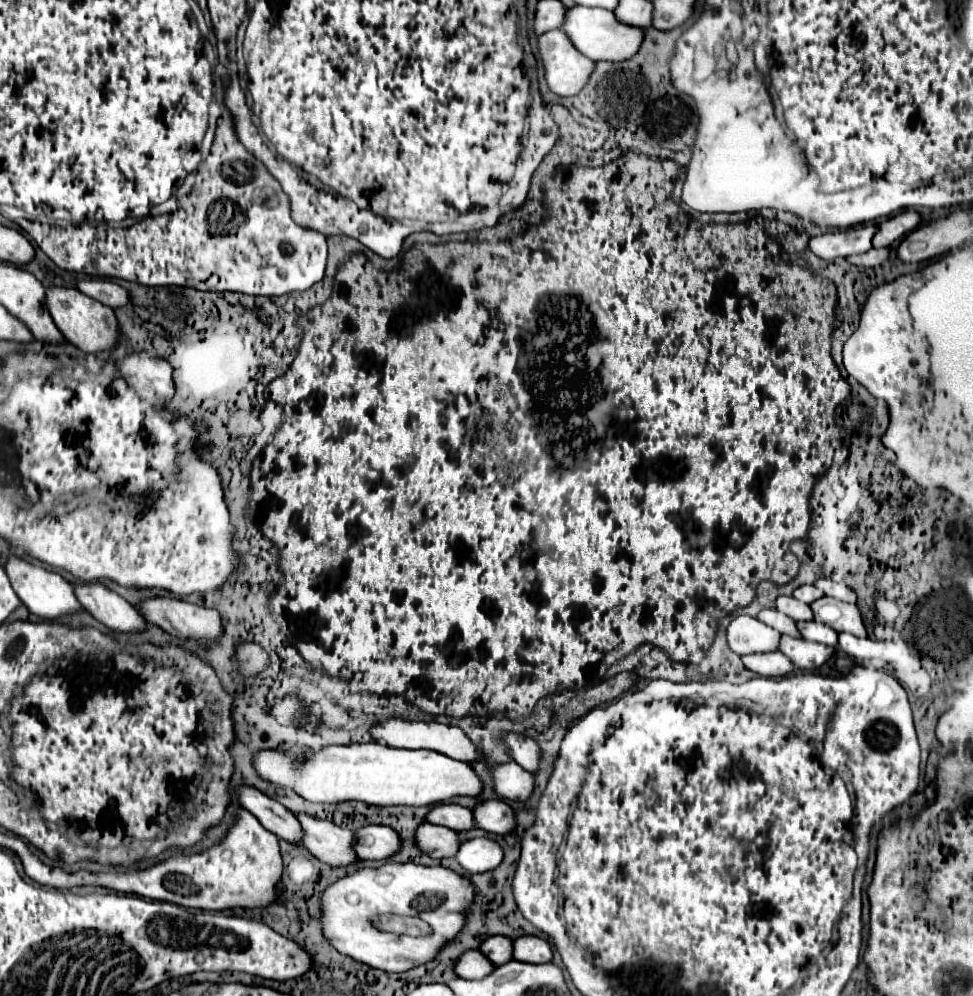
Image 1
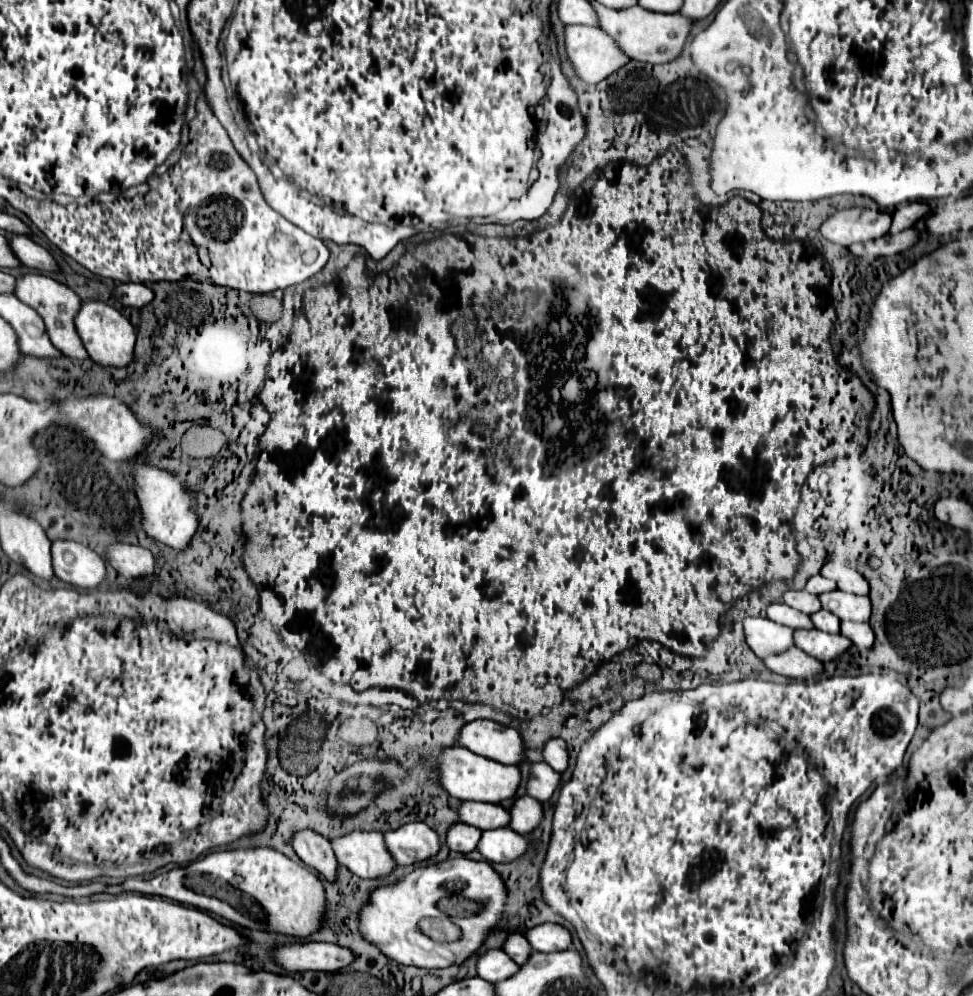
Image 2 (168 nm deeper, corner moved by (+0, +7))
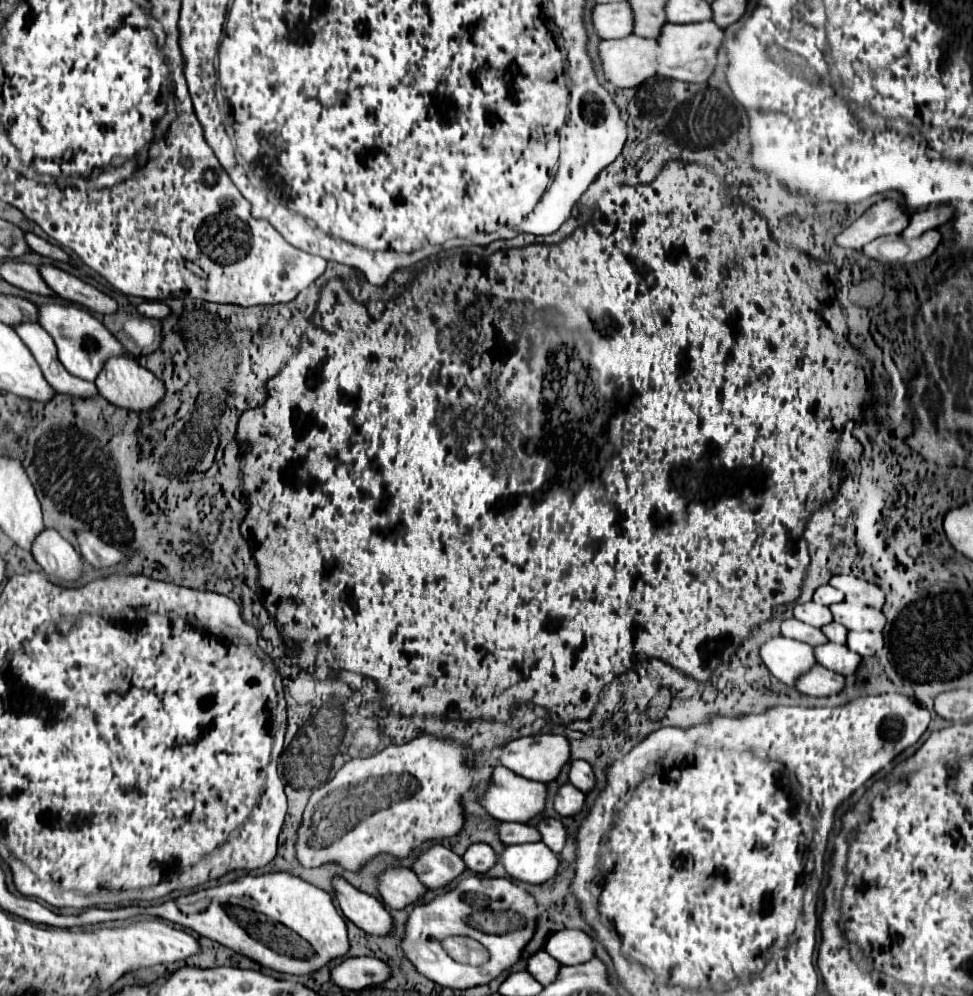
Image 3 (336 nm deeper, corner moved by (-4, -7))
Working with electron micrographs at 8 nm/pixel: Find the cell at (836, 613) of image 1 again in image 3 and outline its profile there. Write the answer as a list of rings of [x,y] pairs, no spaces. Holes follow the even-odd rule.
[[[839,602],[829,606],[833,612],[833,620],[843,624],[847,631],[882,633],[885,626],[885,616],[882,608],[867,608],[867,606],[853,606],[847,602]]]

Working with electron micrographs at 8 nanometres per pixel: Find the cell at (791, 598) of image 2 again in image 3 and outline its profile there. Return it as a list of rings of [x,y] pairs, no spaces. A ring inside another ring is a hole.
[[[807,602],[807,604],[797,604],[795,610],[793,610],[795,618],[805,622],[805,624],[811,624],[815,628],[821,628],[825,624],[829,624],[833,618],[831,618],[831,612],[827,606],[821,606],[821,604],[815,604],[815,602]]]

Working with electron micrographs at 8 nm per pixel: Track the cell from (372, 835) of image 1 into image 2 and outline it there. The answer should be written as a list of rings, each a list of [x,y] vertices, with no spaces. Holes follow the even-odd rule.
[[[409,822],[397,830],[385,832],[389,852],[401,866],[421,864],[441,850],[441,840],[435,830],[423,822]]]

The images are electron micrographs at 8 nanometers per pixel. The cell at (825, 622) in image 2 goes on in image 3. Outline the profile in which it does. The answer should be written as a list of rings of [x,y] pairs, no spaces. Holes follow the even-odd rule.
[[[831,622],[827,626],[821,628],[821,632],[831,640],[831,642],[837,642],[837,644],[845,644],[845,638],[847,638],[847,628],[837,624],[837,622]]]

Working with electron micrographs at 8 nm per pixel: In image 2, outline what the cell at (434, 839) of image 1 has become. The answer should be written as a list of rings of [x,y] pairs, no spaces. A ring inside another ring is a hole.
[[[463,822],[453,824],[453,828],[449,828],[449,832],[447,832],[447,846],[455,852],[469,854],[477,848],[477,844],[481,840],[481,834],[483,832],[475,826],[467,826]]]

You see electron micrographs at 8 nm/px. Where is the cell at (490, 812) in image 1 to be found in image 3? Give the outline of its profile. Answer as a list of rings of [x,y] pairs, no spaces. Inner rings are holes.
[[[543,818],[537,824],[537,830],[541,834],[541,842],[545,842],[555,854],[561,852],[563,844],[565,844],[565,828],[559,820],[555,818]]]

